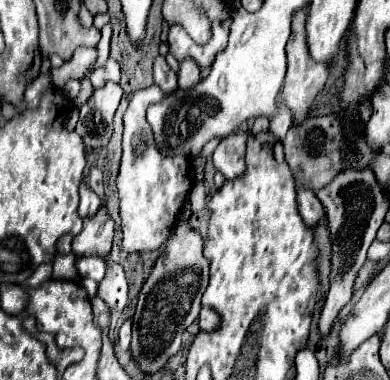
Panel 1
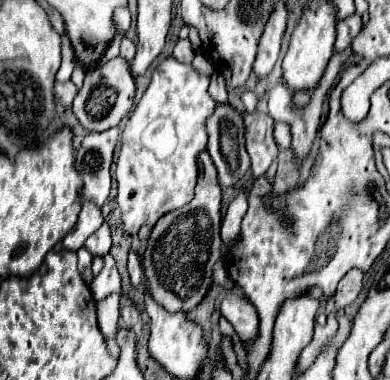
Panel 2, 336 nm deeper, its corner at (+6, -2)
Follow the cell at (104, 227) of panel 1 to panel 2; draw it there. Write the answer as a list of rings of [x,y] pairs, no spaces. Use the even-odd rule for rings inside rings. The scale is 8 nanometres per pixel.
[[[106,221],[102,223],[102,227],[100,227],[96,233],[92,233],[92,235],[86,239],[84,247],[86,247],[94,257],[96,257],[96,255],[106,255],[106,253],[110,251],[110,227],[108,227]]]

